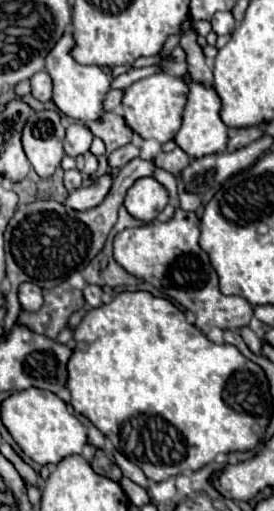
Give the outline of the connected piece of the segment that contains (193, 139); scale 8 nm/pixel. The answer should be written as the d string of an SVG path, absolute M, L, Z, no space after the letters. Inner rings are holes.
M188 71L182 75L182 79L188 85L188 101L186 101L184 115L182 115L182 127L176 133L174 141L192 159L200 159L200 157L212 155L212 153L222 153L226 149L226 141L228 141L228 127L220 119L220 97L218 97L216 89L204 85L202 81L194 81Z

